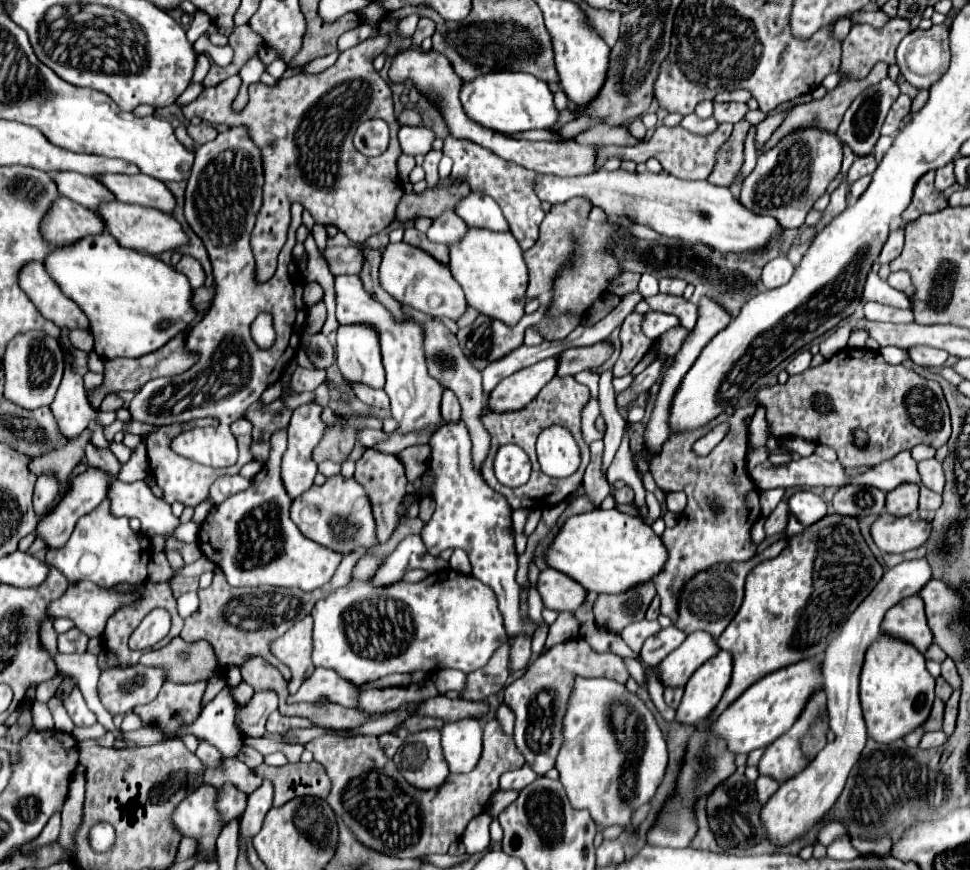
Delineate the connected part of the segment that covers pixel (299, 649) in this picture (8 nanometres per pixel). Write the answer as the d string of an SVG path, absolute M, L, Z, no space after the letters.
M308 615L296 623L286 635L272 643L272 653L290 667L292 679L288 681L288 691L294 693L304 683L306 675L314 673L312 665L312 617Z

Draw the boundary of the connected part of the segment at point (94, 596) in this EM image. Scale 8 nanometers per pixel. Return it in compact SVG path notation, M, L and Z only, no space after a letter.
M94 583L70 585L58 601L48 607L50 617L70 617L88 637L100 637L106 619L122 605L128 605L136 595L120 595L114 589L98 587Z

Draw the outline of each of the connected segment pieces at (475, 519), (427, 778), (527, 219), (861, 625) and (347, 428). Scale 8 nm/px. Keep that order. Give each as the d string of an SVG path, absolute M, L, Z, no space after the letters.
M448 423L438 429L430 437L432 447L432 459L430 465L436 473L436 483L432 489L432 495L436 499L436 511L432 519L422 529L422 539L432 555L440 555L444 549L462 547L472 563L472 575L494 589L500 611L504 617L504 627L508 637L516 637L522 631L534 633L534 623L528 625L520 619L520 585L514 581L516 569L518 569L518 555L514 551L514 539L510 535L510 513L512 507L508 501L490 489L484 479L478 475L478 471L472 465L472 443L466 431L466 425Z
M436 729L410 733L396 751L394 763L402 777L420 791L440 787L450 773L440 745L440 731Z
M446 137L442 153L454 161L452 177L464 179L470 185L470 189L476 193L490 195L500 205L500 209L510 225L510 231L516 237L516 241L520 243L520 247L524 251L530 249L538 239L538 227L544 219L540 199L538 199L538 195L534 195L534 175L538 175L538 173L526 171L524 167L518 167L516 163L508 163L508 161L500 159L498 155L494 155L492 151L488 151L476 143L464 141L464 139Z
M924 557L904 561L892 569L886 569L884 577L874 587L874 591L850 615L850 619L842 627L842 633L826 647L822 673L824 673L824 687L828 693L830 729L834 731L836 739L814 757L808 769L804 769L794 779L784 781L780 789L762 805L760 821L764 827L766 839L774 847L784 847L800 839L806 831L810 831L814 825L824 821L824 817L840 797L846 785L848 773L858 761L858 755L862 753L862 747L866 747L866 739L868 739L862 709L860 709L860 699L858 699L858 681L860 681L864 653L868 645L880 635L880 625L886 611L894 607L894 603L898 603L900 599L916 595L930 579L932 579L932 567L930 563L926 563Z
M344 415L346 423L342 425L334 425L330 427L330 431L326 431L326 435L322 437L322 441L316 445L312 459L316 463L322 461L334 461L334 463L344 463L348 459L348 453L354 449L356 443L356 429L380 429L382 423L380 419L374 417L356 417L356 415Z

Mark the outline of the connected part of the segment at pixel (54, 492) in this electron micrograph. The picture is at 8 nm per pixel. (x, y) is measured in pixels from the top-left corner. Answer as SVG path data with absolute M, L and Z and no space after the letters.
M52 473L40 475L34 489L34 511L38 515L44 515L48 507L54 503L54 499L58 497L58 493L60 493L60 487L58 487L58 481L52 477Z

